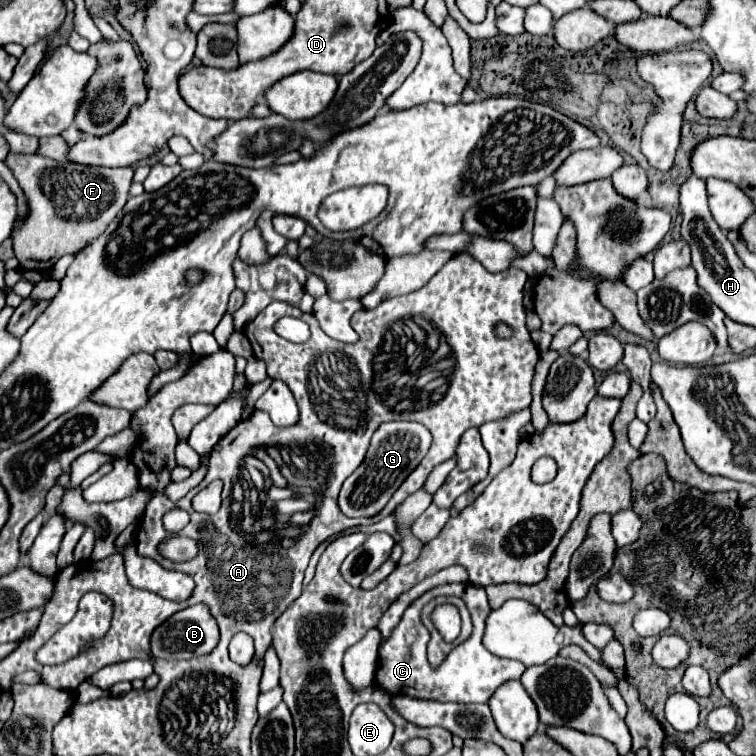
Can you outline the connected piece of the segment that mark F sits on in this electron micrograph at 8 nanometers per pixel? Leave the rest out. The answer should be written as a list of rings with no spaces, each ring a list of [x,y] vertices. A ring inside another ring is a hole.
[[[9,153],[3,161],[7,167],[13,169],[15,179],[19,181],[19,187],[25,193],[27,199],[27,215],[17,215],[13,223],[13,249],[15,257],[21,265],[21,269],[33,269],[33,271],[45,271],[47,267],[53,269],[53,265],[63,255],[73,255],[87,247],[93,239],[97,239],[111,219],[123,209],[123,205],[129,199],[129,187],[133,181],[133,167],[121,167],[121,169],[107,169],[107,167],[83,167],[79,163],[71,161],[55,161],[41,155],[21,155],[21,153]]]

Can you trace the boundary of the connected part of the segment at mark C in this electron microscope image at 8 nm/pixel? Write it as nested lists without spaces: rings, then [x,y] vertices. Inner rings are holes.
[[[457,583],[457,585],[441,585],[425,595],[421,595],[417,601],[413,601],[407,611],[403,613],[399,625],[393,629],[389,639],[379,647],[379,667],[375,669],[375,687],[383,689],[391,695],[407,695],[411,699],[423,699],[423,701],[455,701],[455,703],[487,703],[493,691],[509,681],[519,679],[525,671],[525,665],[511,659],[499,659],[491,655],[483,643],[483,629],[485,619],[489,615],[491,607],[485,597],[485,589],[477,587],[473,583]],[[435,595],[463,595],[463,601],[469,607],[471,619],[473,619],[473,633],[467,641],[453,647],[453,651],[445,657],[445,661],[439,667],[431,667],[427,661],[427,641],[429,631],[423,627],[419,613],[423,605],[433,599]]]

